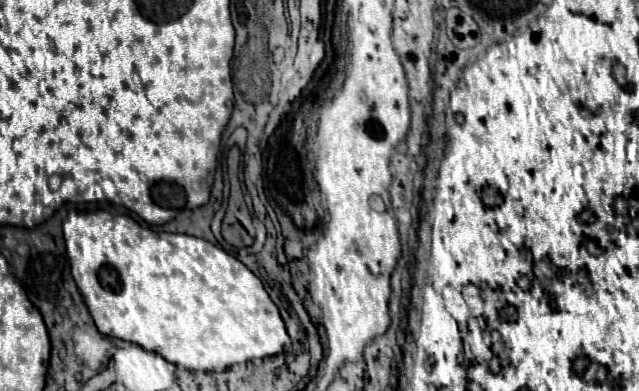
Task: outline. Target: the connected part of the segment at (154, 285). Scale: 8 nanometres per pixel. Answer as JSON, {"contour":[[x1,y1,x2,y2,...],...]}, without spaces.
{"contour":[[72,210,69,217,63,223,63,235,65,235,65,243,69,245,67,256,70,263,71,275,89,307,89,313,99,329,99,333,109,335,109,337,117,337,123,341,131,341,137,343,141,347,145,347,147,351,159,353,163,359,167,359,169,363,181,365,185,369,211,369,211,371,223,371,235,363,245,363,249,359,257,359,257,357,269,357,269,355,277,355,283,351,291,349,291,339,285,331,285,323,279,315,277,305,271,301,269,293,265,291,263,283,233,255,225,253,225,250,205,239,199,237,191,237,187,234,175,234,166,232,155,232,147,227,141,227,133,217,129,215,113,215,105,210,95,211,76,211]]}

